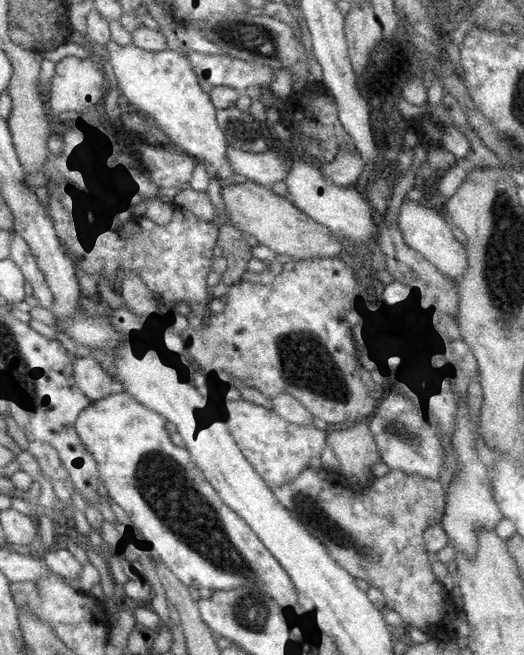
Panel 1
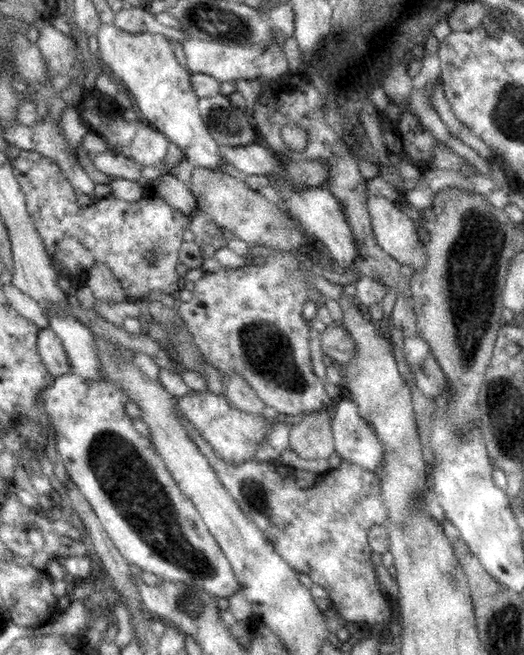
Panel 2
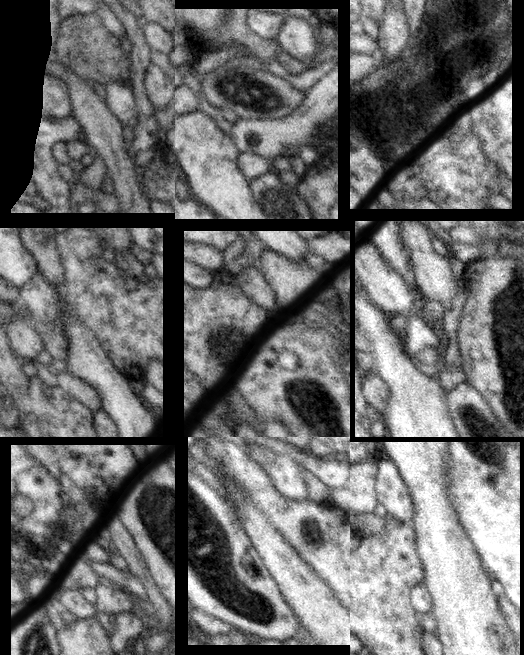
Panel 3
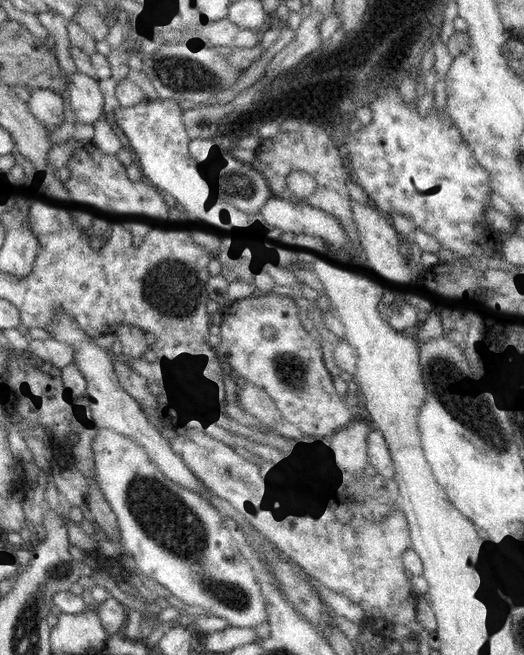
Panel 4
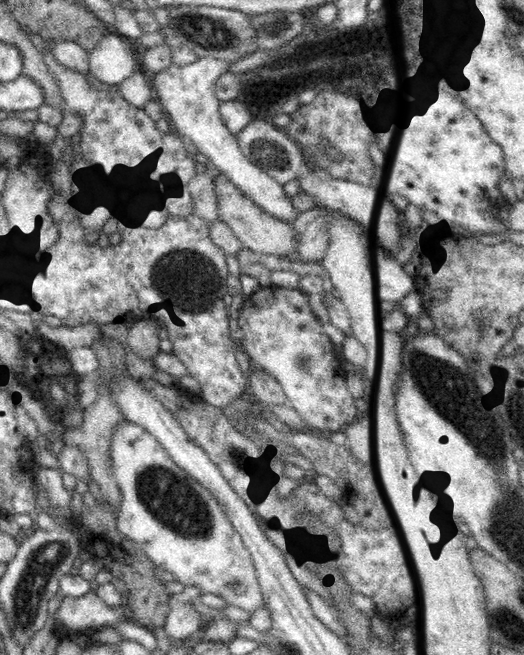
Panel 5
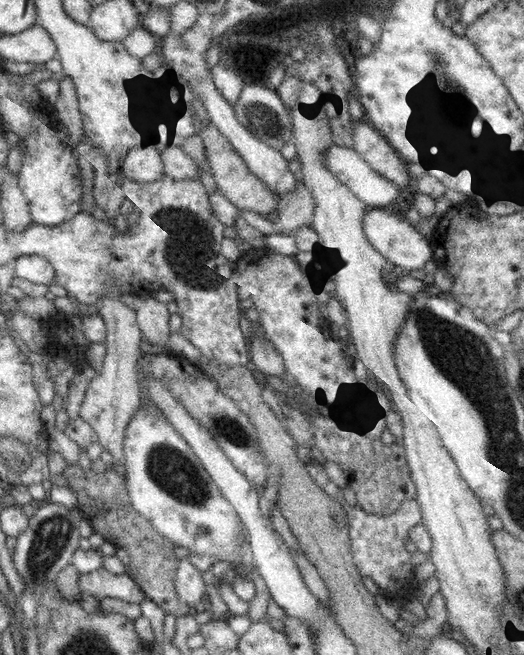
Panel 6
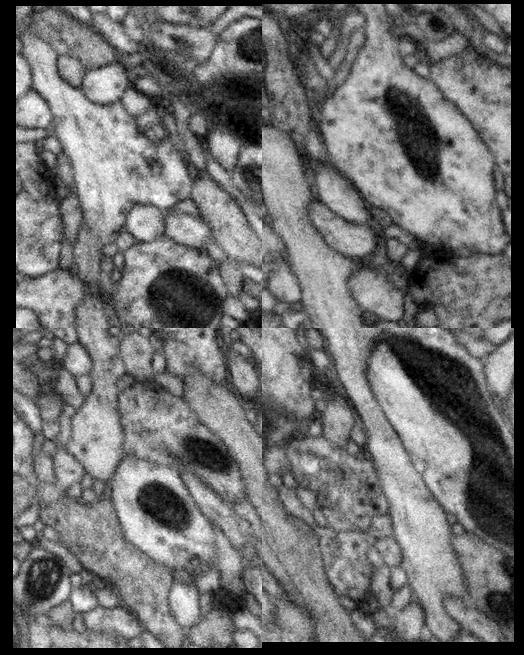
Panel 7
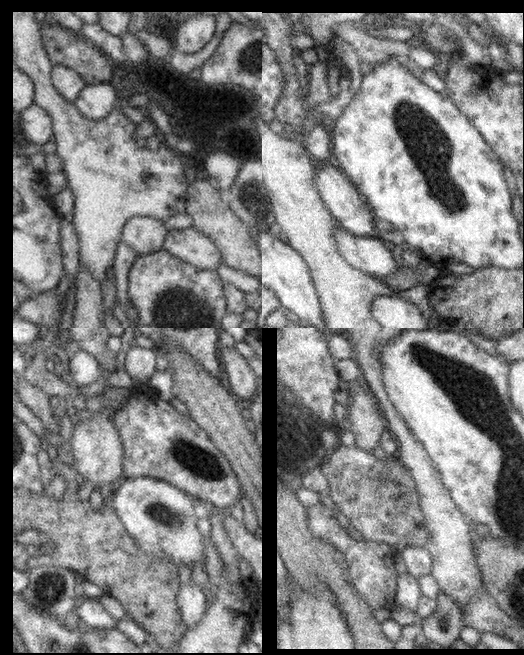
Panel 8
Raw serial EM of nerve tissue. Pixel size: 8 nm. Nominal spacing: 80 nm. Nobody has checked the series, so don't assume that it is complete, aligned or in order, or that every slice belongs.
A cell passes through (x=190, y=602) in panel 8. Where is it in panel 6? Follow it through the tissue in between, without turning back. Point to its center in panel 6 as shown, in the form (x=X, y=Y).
(x=189, y=584)

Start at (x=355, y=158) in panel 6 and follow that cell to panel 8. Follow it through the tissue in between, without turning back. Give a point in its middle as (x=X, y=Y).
(x=368, y=255)

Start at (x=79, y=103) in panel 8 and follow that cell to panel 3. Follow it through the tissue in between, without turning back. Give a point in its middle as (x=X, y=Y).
(x=160, y=89)

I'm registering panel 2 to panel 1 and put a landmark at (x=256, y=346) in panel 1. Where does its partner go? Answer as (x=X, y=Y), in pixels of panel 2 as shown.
(x=218, y=334)

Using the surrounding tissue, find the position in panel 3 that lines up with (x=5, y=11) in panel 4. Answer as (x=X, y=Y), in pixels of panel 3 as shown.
(x=82, y=2)

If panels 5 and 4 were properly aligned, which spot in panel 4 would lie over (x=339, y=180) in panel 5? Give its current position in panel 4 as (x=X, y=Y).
(x=309, y=207)

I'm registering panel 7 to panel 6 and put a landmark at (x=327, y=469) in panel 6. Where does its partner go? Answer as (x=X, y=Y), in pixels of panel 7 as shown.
(x=294, y=488)

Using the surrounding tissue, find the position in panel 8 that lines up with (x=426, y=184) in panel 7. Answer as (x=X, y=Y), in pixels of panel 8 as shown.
(x=439, y=198)

